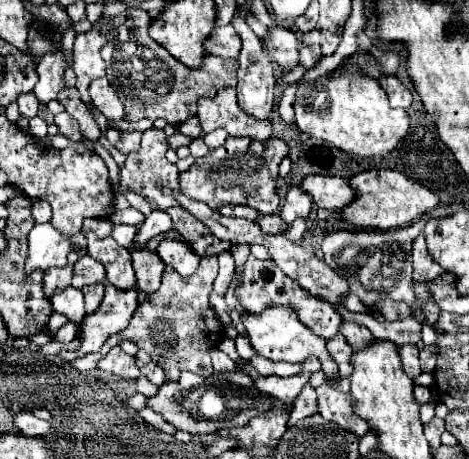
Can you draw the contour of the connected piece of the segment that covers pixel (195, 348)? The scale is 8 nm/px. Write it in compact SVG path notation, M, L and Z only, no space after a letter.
M201 259L199 269L187 279L183 279L175 269L165 267L161 287L155 293L151 293L143 303L139 303L137 311L133 313L135 321L131 321L125 331L113 335L103 345L101 353L91 353L85 355L83 359L75 359L69 363L70 367L81 373L91 371L99 361L99 355L107 353L123 339L129 339L135 341L139 349L145 349L149 355L155 355L155 363L165 369L167 381L179 381L179 375L183 371L209 377L213 373L209 349L223 339L223 327L209 303L215 277L217 277L217 259Z

